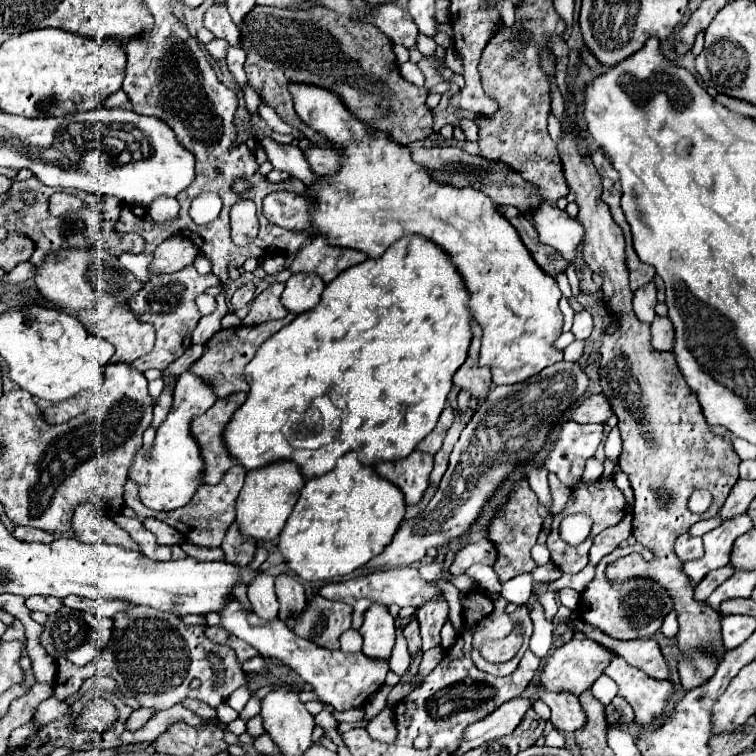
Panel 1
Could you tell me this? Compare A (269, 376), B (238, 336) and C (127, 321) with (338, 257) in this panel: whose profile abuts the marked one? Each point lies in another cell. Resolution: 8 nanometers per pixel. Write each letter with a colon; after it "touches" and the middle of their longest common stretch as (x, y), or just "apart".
A: touches (346, 270)
B: apart
C: apart

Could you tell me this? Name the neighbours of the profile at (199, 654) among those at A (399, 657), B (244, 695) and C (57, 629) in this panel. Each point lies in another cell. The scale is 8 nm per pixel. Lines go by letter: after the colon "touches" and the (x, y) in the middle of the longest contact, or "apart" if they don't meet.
A: apart
B: touches (234, 690)
C: touches (95, 655)

